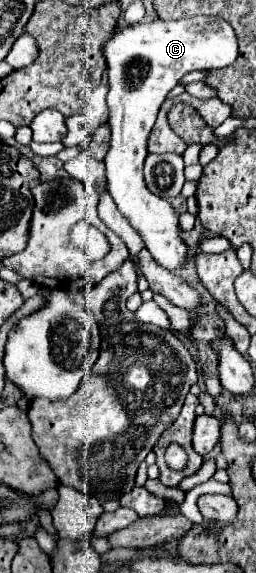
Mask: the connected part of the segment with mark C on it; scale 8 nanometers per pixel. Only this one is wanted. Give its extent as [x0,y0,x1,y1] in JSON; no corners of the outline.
[104,16,238,272]

